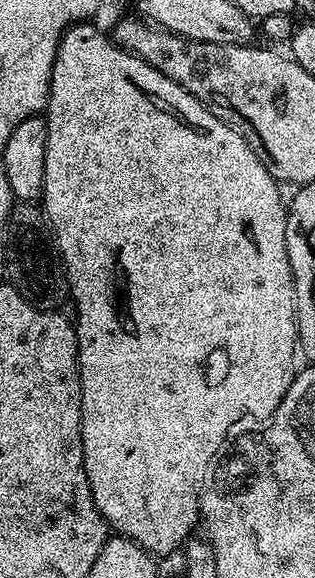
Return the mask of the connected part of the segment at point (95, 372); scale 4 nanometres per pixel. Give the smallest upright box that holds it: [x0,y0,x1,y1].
[40,23,299,555]

